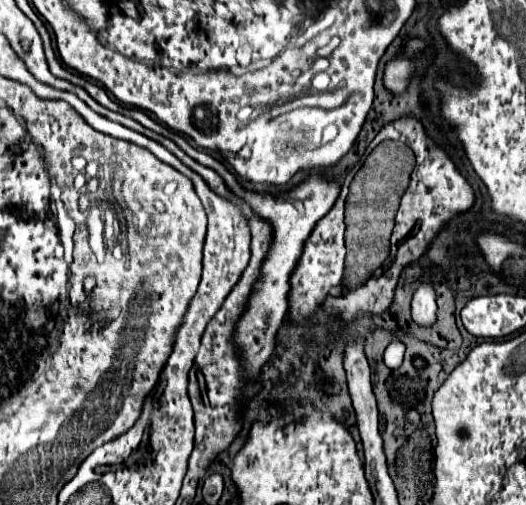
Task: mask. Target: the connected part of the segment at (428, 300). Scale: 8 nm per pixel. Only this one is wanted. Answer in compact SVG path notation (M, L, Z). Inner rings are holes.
M422 281L412 297L412 319L420 325L432 325L436 321L434 305L436 305L434 285L430 281Z

